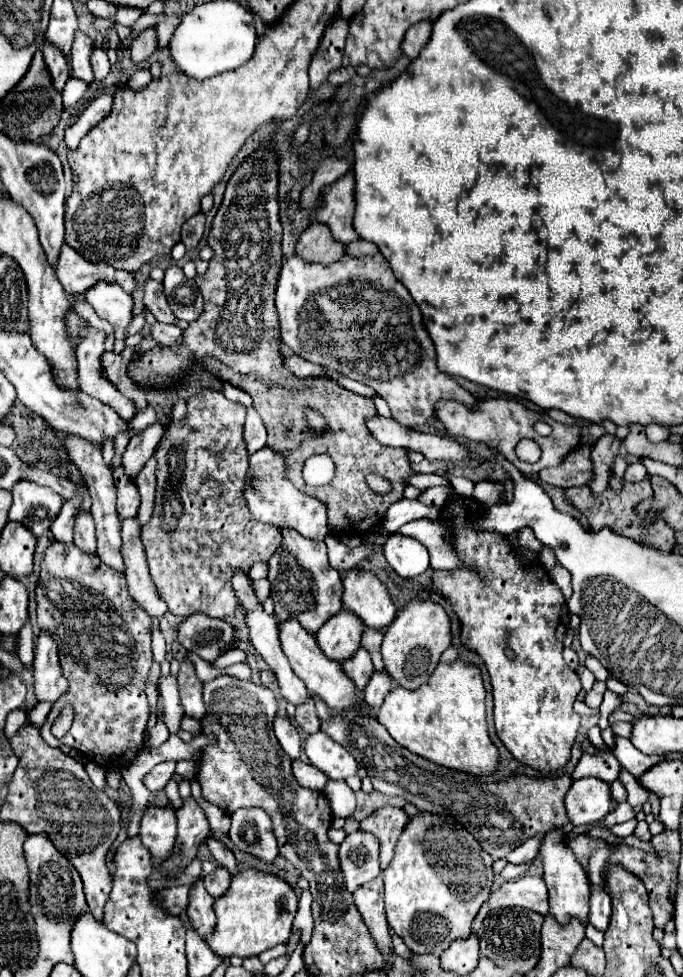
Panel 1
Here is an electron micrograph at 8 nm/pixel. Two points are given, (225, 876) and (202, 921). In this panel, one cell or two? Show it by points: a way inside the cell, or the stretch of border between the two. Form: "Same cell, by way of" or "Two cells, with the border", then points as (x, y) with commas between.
Two cells, with the border (203, 876), (204, 884), (207, 888), (207, 891), (215, 899)

